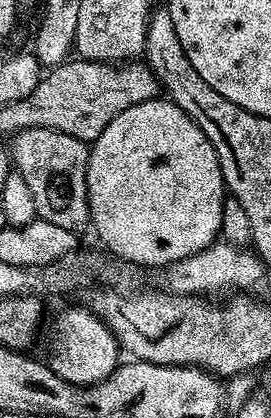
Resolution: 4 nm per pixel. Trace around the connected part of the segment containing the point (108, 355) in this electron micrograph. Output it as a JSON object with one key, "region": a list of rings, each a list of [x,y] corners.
{"region":[[[87,307],[68,308],[52,328],[50,367],[70,384],[83,386],[105,380],[118,363],[118,345],[112,331]]]}

